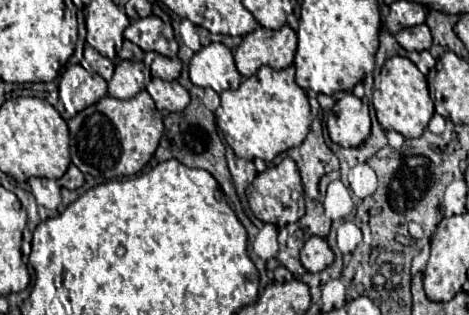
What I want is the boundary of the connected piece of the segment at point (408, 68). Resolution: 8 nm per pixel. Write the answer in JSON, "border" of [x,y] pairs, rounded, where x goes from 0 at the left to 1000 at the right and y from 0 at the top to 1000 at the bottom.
{"border":[[[836,181],[819,200],[819,213],[797,254],[793,333],[802,346],[806,390],[819,416],[849,416],[866,441],[887,441],[913,403],[917,371],[925,365],[925,327],[913,295],[908,244],[891,225],[891,213],[866,181]]]}

